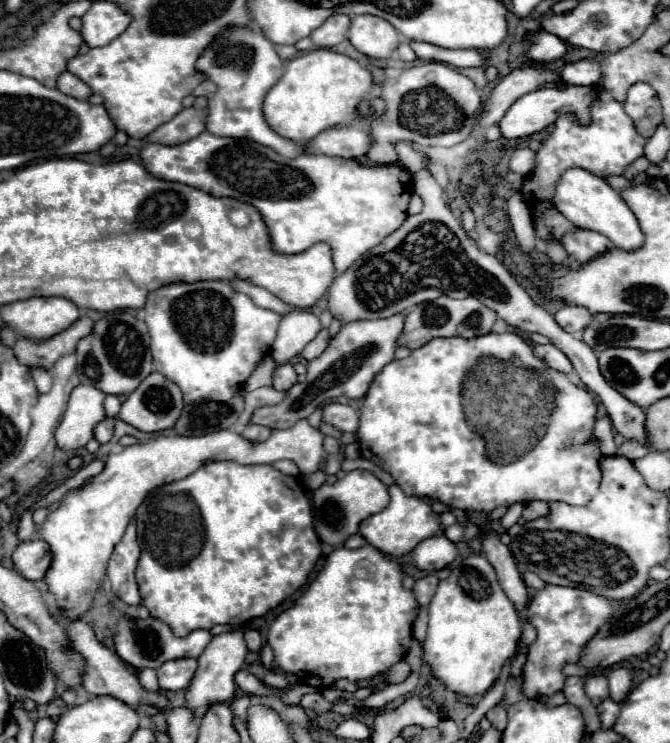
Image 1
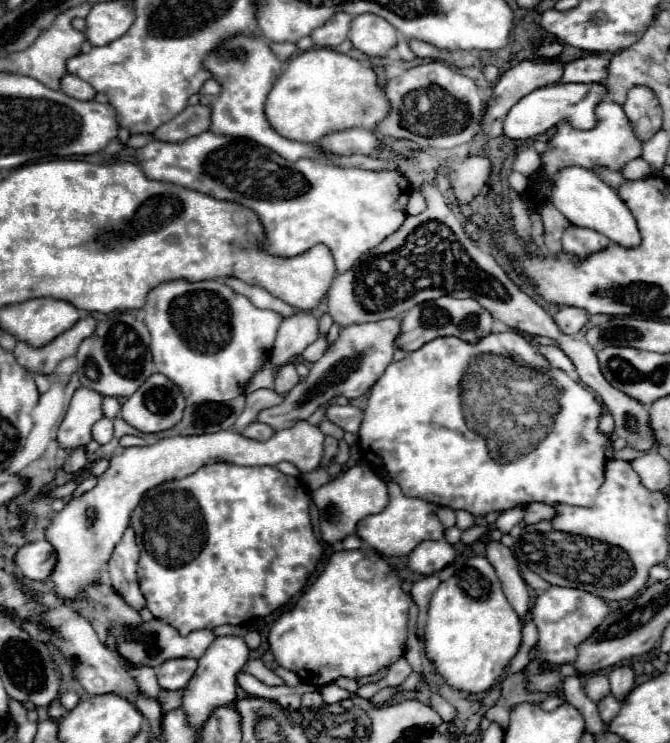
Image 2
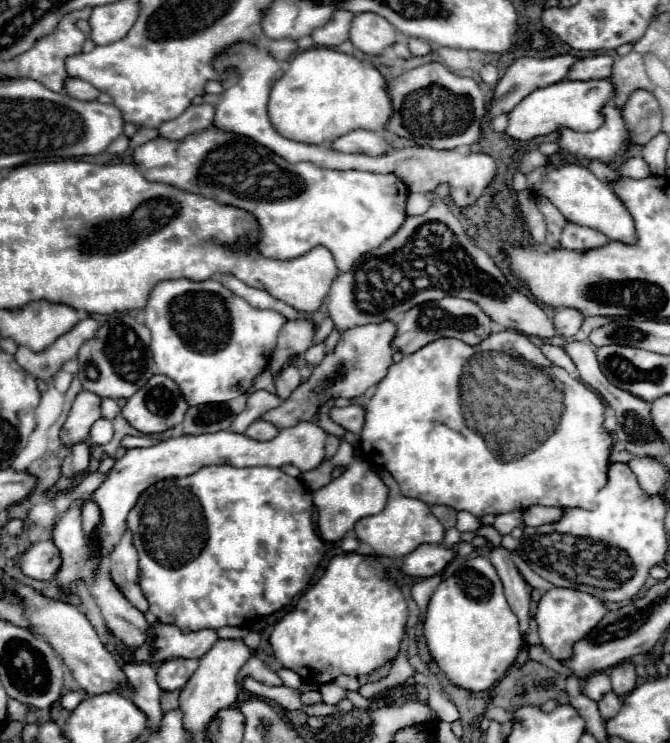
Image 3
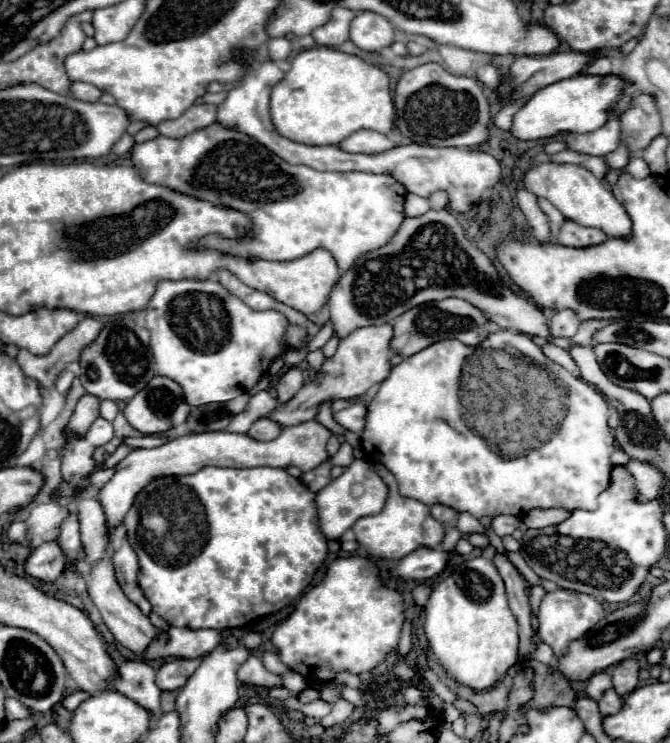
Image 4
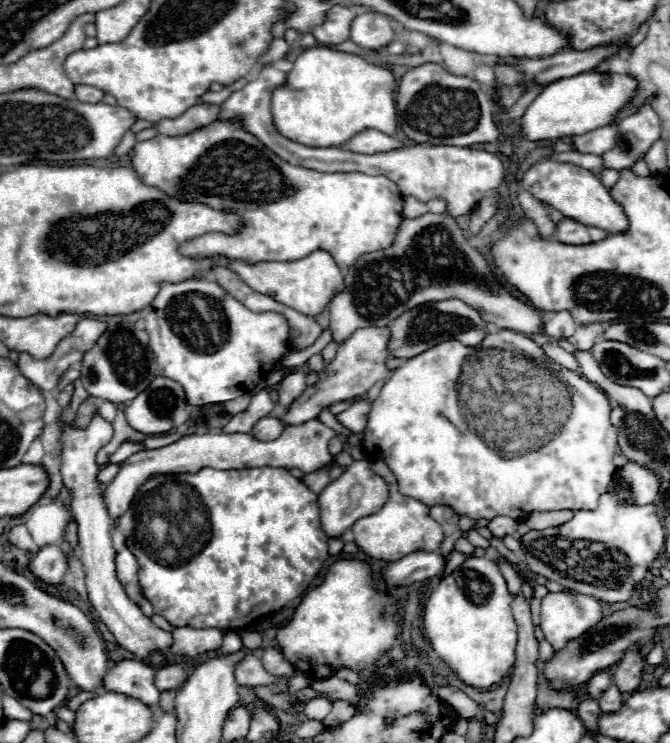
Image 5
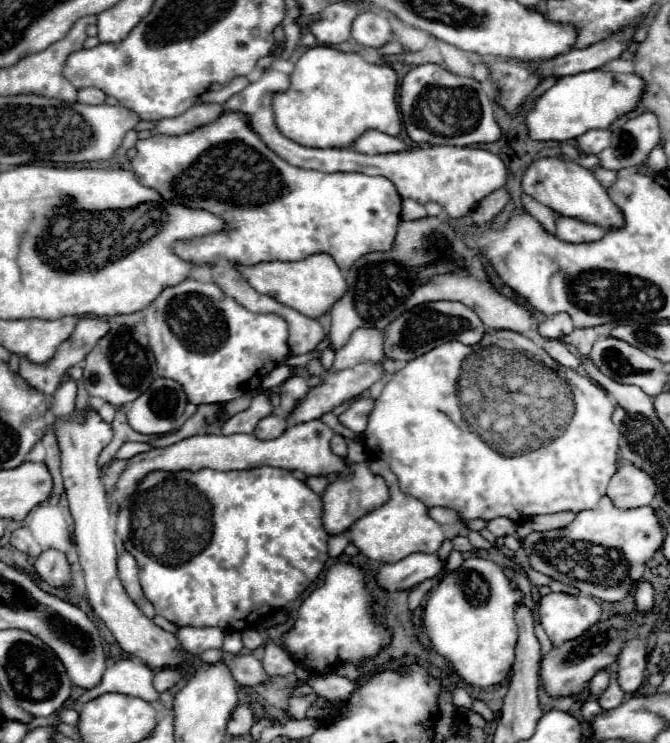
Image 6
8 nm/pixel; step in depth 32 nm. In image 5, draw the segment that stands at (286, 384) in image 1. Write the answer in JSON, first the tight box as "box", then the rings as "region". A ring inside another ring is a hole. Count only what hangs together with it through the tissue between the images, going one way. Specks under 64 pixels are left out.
{"box":[278,370,308,410],"region":[[[294,370],[290,372],[278,386],[278,392],[280,392],[280,408],[282,410],[288,410],[290,404],[308,388],[306,384],[306,376],[304,372],[300,370]]]}

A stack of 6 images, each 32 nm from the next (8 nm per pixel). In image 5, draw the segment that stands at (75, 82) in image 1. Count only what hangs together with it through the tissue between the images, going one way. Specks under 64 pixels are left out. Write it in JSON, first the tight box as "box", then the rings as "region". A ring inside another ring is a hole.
{"box":[76,86,104,104],"region":[[[76,86],[76,100],[80,102],[88,102],[88,104],[98,104],[102,102],[104,92],[92,86]]]}

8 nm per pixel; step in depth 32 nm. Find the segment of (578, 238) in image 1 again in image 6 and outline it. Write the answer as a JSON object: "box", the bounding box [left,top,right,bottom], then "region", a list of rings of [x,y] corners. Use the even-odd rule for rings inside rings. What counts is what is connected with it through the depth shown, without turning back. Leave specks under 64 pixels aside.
{"box":[556,216,606,242],"region":[[[560,216],[556,220],[556,236],[560,236],[564,242],[594,242],[600,240],[606,234],[604,228],[590,224],[590,222],[582,222],[578,218],[568,218],[568,216]]]}

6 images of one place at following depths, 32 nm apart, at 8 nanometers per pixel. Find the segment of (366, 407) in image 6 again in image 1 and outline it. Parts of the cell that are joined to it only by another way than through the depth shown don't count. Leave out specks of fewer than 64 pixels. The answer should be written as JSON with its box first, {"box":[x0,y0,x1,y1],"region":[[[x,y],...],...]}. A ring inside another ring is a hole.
{"box":[324,402,360,432],"region":[[[332,402],[324,408],[324,422],[336,426],[342,432],[356,432],[360,422],[360,410]]]}

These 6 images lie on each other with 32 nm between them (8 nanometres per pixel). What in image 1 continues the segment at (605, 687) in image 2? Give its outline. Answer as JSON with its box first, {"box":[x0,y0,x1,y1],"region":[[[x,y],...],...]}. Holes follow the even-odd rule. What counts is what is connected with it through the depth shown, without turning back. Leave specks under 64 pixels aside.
{"box":[584,674,608,706],"region":[[[592,674],[586,678],[586,686],[584,686],[588,698],[592,700],[594,706],[600,704],[600,700],[608,698],[608,678],[604,674]]]}

